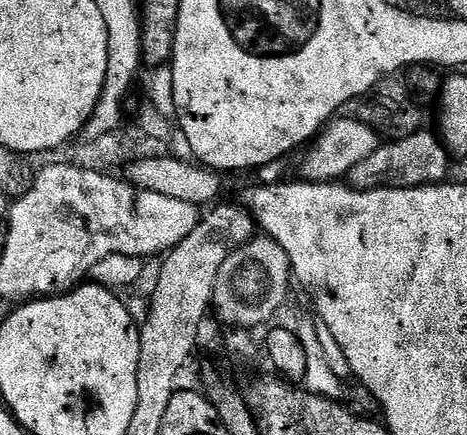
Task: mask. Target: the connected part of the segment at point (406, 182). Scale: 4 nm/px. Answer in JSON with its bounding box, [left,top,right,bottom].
[346,132,450,189]

